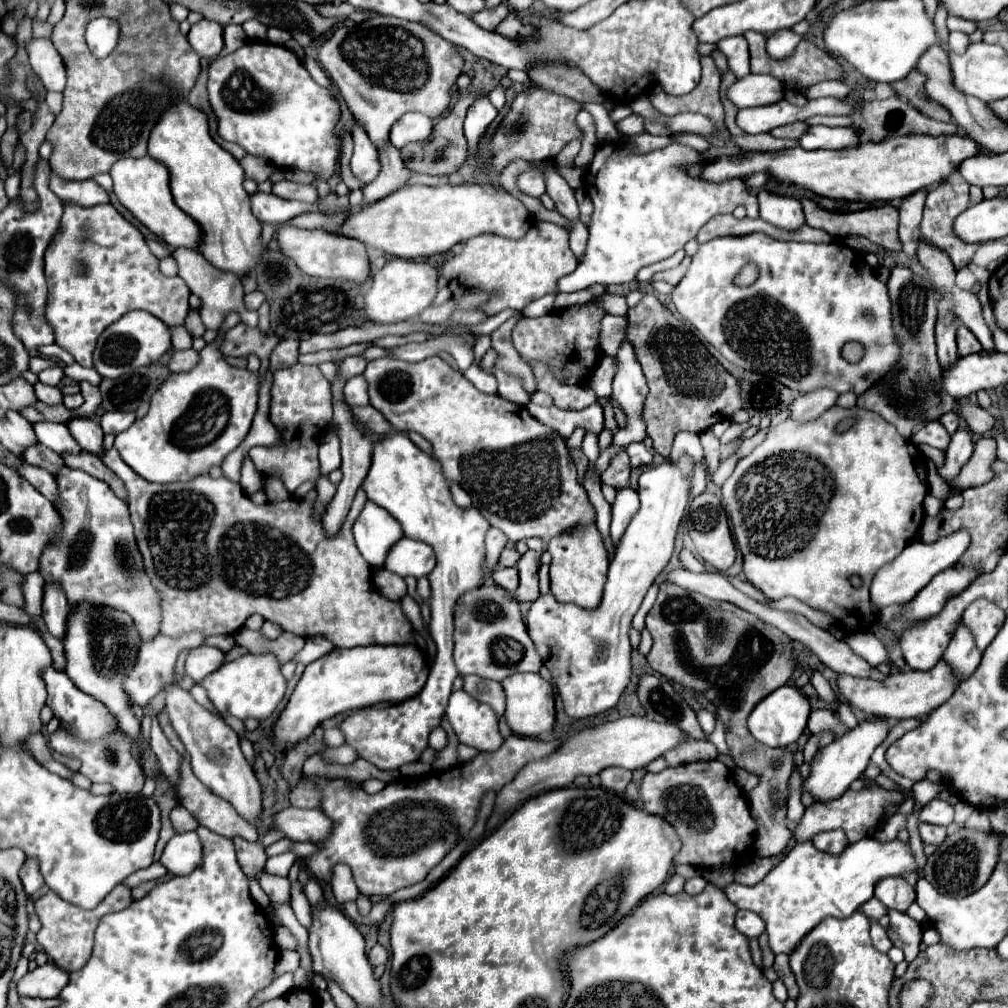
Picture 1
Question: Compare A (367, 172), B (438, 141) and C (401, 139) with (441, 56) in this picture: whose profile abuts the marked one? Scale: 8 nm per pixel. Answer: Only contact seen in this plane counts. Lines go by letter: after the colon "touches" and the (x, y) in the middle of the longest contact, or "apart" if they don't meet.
A: touches (368, 136)
B: touches (446, 111)
C: touches (402, 115)

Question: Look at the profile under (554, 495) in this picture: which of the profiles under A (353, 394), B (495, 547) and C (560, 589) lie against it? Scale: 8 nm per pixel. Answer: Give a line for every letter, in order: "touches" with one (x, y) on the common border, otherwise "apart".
A: touches (367, 387)
B: touches (500, 530)
C: touches (569, 529)

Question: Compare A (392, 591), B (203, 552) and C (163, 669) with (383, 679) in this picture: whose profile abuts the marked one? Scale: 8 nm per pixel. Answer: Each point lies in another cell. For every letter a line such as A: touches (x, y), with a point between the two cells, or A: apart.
A: apart
B: touches (377, 644)
C: apart

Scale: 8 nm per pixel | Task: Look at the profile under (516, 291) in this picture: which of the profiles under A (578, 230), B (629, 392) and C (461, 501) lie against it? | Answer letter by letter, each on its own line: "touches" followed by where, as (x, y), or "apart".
A: touches (571, 248)
B: apart
C: apart

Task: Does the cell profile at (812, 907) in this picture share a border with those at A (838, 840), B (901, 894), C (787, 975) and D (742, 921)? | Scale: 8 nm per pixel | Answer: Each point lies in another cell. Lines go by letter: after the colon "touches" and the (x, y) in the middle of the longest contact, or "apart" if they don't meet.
A: touches (828, 852)
B: touches (882, 879)
C: touches (782, 953)
D: touches (756, 914)

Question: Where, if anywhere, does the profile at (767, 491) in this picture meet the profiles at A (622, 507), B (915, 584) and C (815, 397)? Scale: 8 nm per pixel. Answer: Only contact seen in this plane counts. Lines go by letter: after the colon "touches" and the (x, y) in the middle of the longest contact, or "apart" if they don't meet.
A: apart
B: touches (879, 570)
C: touches (810, 420)

